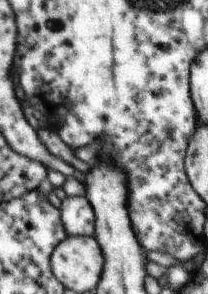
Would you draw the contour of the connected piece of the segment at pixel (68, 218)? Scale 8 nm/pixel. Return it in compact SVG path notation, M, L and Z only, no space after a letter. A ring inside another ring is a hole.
M85 195L66 197L61 204L60 218L68 236L93 237L96 221Z

